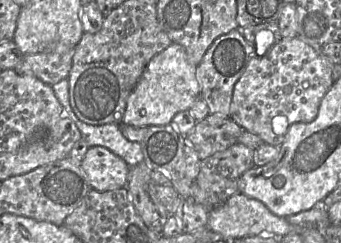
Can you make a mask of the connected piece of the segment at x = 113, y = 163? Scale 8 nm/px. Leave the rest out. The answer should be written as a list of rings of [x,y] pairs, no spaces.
[[[89,147],[80,167],[91,188],[97,191],[111,191],[127,185],[130,166],[105,147]]]

